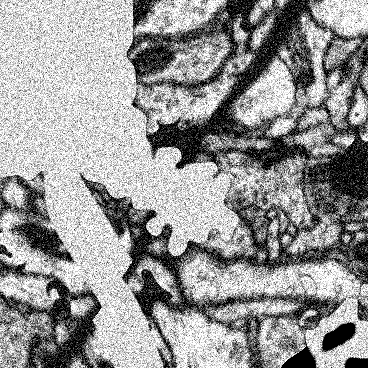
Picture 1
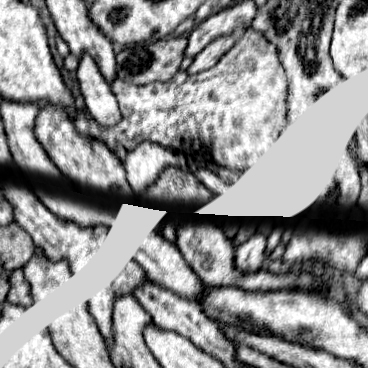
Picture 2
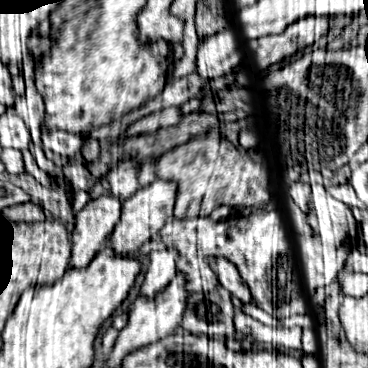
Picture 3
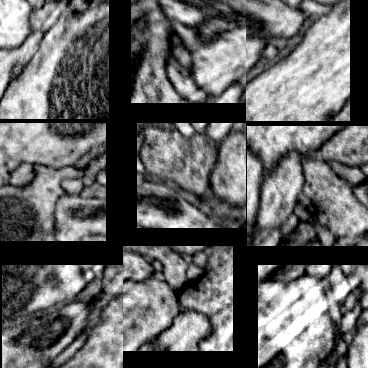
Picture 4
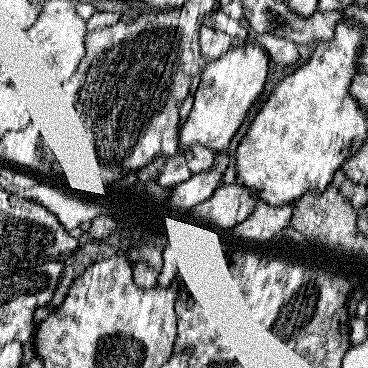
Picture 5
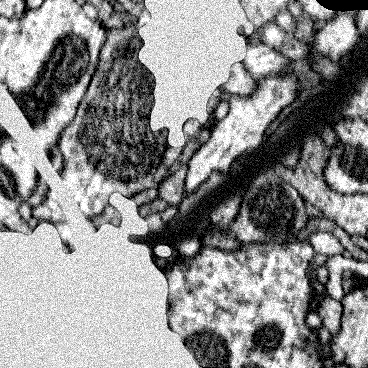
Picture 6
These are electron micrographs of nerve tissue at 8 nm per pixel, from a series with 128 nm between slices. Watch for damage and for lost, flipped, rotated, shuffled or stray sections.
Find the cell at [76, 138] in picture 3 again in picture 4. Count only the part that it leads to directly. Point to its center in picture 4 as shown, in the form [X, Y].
[340, 288]

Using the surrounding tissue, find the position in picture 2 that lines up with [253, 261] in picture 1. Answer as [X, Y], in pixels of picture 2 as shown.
[223, 279]

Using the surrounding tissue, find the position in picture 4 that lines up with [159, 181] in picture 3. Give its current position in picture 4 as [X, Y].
[239, 184]

